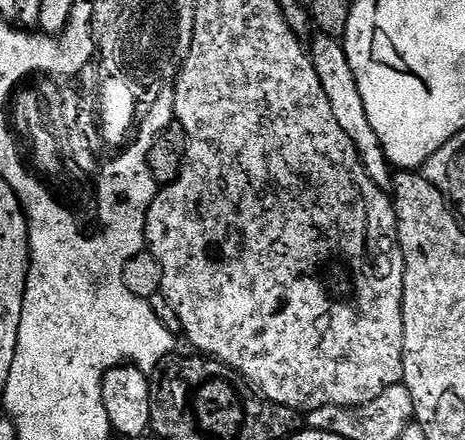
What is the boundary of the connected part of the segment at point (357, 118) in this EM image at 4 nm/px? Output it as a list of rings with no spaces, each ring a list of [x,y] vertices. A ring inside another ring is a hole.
[[[317,34],[316,40],[310,43],[310,54],[314,73],[318,73],[318,81],[322,81],[322,90],[330,100],[330,109],[334,109],[334,117],[338,125],[350,141],[354,141],[354,149],[358,149],[358,157],[374,185],[383,191],[392,191],[394,168],[388,162],[386,153],[382,149],[382,141],[378,141],[378,133],[370,125],[370,117],[366,117],[366,105],[362,101],[362,93],[358,93],[358,81],[354,81],[354,69],[350,69],[350,61],[346,57],[343,42],[329,35]]]

